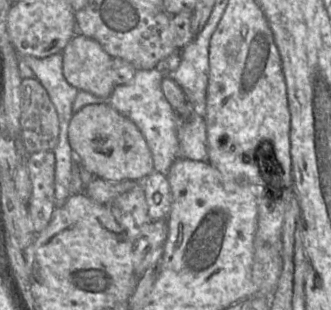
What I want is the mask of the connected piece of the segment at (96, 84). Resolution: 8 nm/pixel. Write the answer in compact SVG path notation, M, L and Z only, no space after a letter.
M76 34L62 54L63 75L70 85L97 97L112 93L116 86L112 78L113 58L97 41Z

